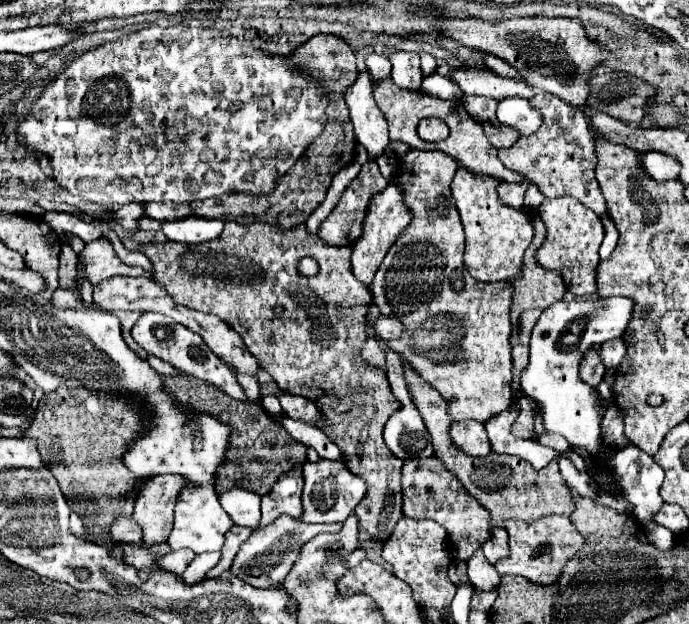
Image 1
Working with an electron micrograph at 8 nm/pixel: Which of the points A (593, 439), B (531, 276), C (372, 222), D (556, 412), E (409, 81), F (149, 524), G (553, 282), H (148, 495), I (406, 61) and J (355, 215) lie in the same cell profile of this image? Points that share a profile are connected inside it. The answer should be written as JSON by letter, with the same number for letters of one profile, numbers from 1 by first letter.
{"A":1,"B":2,"C":3,"D":1,"E":4,"F":5,"G":2,"H":5,"I":4,"J":6}

